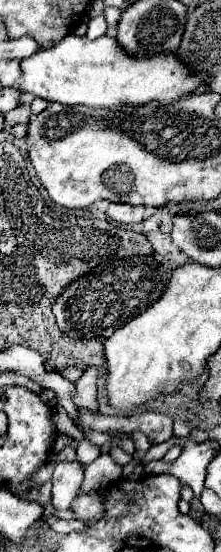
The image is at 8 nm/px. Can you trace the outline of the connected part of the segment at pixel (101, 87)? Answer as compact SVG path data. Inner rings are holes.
M68 35L68 39L62 39L56 47L40 49L34 55L22 59L20 63L22 79L16 85L20 93L32 93L46 101L58 101L62 105L86 105L86 107L118 107L122 109L124 103L132 105L144 105L148 101L160 101L160 103L172 103L188 93L198 91L202 85L202 79L192 75L180 61L176 61L176 55L154 55L154 59L132 59L130 55L124 55L120 51L120 45L114 37L102 35L94 41L88 41L86 37Z

